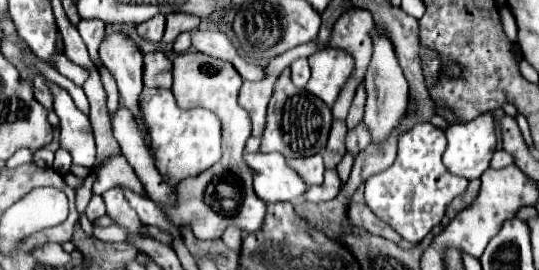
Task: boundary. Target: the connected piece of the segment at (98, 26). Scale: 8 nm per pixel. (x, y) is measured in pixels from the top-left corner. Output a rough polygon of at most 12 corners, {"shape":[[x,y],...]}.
{"shape":[[99,19],[80,20],[79,35],[97,61],[97,49],[105,35],[105,23]]}

